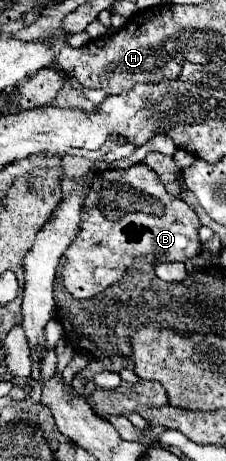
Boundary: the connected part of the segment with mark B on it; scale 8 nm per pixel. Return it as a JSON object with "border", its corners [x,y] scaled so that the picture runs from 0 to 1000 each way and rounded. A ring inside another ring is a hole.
{"border":[[[642,356],[580,360],[562,369],[465,369],[420,377],[403,395],[403,412],[376,430],[376,447],[358,460],[358,508],[288,547],[288,577],[279,577],[279,620],[332,646],[412,646],[420,638],[456,633],[473,620],[535,607],[535,599],[606,568],[650,573],[712,573],[712,568],[827,568],[836,560],[872,555],[889,542],[881,525],[881,495],[889,482],[872,464],[810,438],[739,421],[721,395],[668,364]]]}

